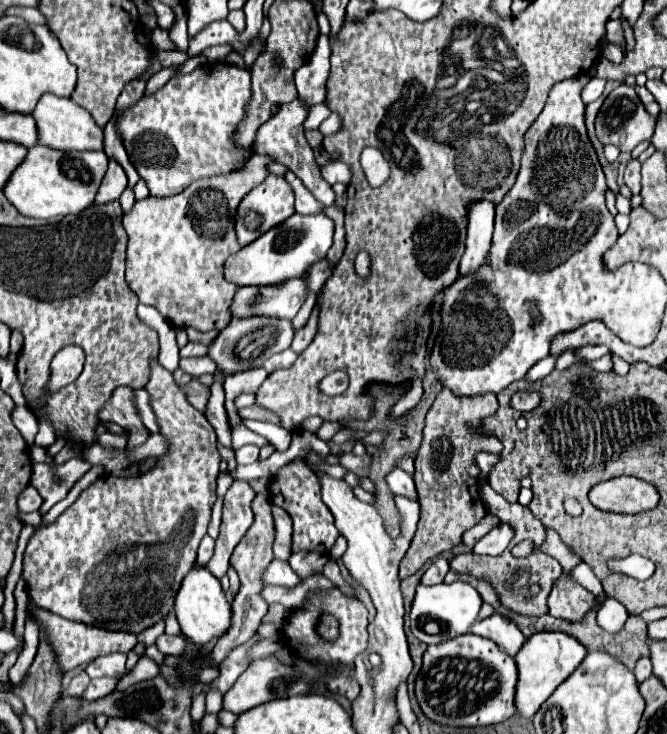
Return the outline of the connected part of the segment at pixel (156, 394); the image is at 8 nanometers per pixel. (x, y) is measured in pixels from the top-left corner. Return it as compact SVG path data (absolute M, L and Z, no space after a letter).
M157 358L151 360L149 368L151 368L151 374L149 374L149 380L145 384L145 390L149 392L149 402L151 402L151 408L155 412L157 424L159 424L159 434L169 442L167 452L157 458L157 464L151 470L141 472L139 476L123 478L123 476L103 474L101 478L97 478L87 490L83 490L79 494L79 498L55 522L43 524L35 530L35 534L31 536L31 540L25 548L25 558L23 558L23 574L21 576L27 584L29 598L39 608L45 608L49 612L59 614L59 616L69 618L69 620L81 620L85 624L95 624L95 626L105 628L105 630L115 630L115 628L141 628L141 630L145 630L145 628L153 626L155 622L163 620L173 610L173 600L175 600L177 588L181 586L185 572L189 572L189 564L193 564L193 560L197 558L197 546L199 546L201 538L207 534L207 526L211 520L211 506L215 502L215 480L219 474L219 460L221 460L219 450L217 450L215 432L213 432L211 424L207 422L207 418L203 416L203 412L199 412L191 404L187 404L185 396L181 396L181 390L173 380L173 374L169 370L165 370Z

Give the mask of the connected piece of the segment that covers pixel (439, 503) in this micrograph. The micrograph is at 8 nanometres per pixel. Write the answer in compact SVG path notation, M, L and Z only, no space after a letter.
M441 390L431 410L427 412L423 444L415 460L415 486L421 504L421 518L417 524L417 532L411 540L411 546L399 566L401 578L415 574L427 560L457 546L461 542L461 534L477 526L487 516L487 508L479 500L473 452L503 450L503 444L497 436L481 432L481 420L495 414L497 408L497 397L491 393L480 394L469 400L453 396L449 390Z

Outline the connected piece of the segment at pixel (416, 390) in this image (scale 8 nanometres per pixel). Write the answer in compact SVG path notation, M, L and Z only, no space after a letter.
M417 377L411 382L410 389L407 391L405 396L390 410L389 417L394 418L401 416L408 409L415 407L419 403L422 394L422 380Z

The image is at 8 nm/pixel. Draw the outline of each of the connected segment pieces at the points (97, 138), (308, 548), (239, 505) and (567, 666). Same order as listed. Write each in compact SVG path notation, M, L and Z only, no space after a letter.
M43 94L31 116L37 124L37 144L55 150L103 150L103 130L95 124L91 114L71 98Z
M303 458L291 460L291 464L283 466L277 476L271 480L271 502L275 506L281 506L287 510L287 514L293 520L293 552L319 552L327 556L339 536L335 524L333 524L333 514L329 508L323 504L321 490L319 490L319 478L313 474L311 469L303 462Z
M243 480L233 482L229 492L225 494L221 532L219 532L219 538L215 540L215 554L207 564L207 568L217 578L225 576L233 548L237 546L237 542L243 538L243 534L253 522L253 512L251 512L253 498L255 498L255 492Z
M537 632L525 640L521 650L513 656L517 664L515 708L521 718L533 718L541 704L555 692L555 688L579 666L587 650L571 636L563 632Z

